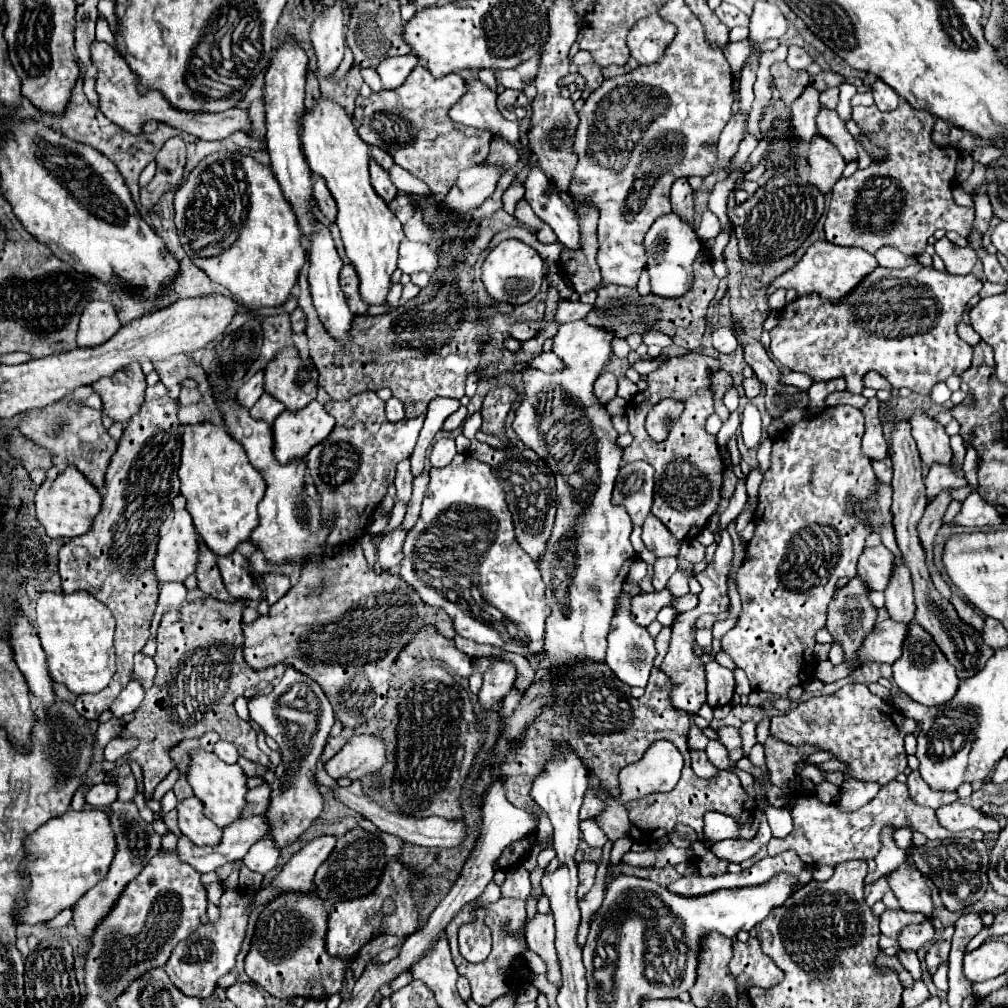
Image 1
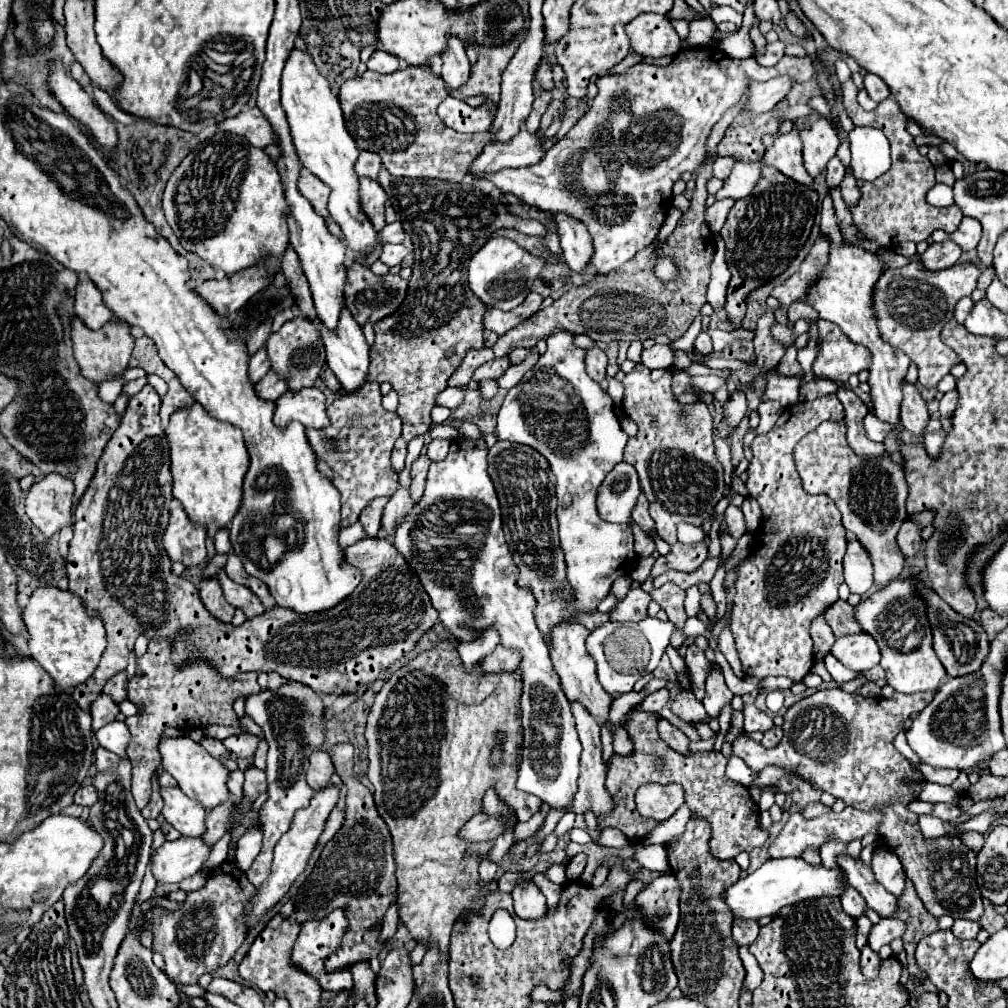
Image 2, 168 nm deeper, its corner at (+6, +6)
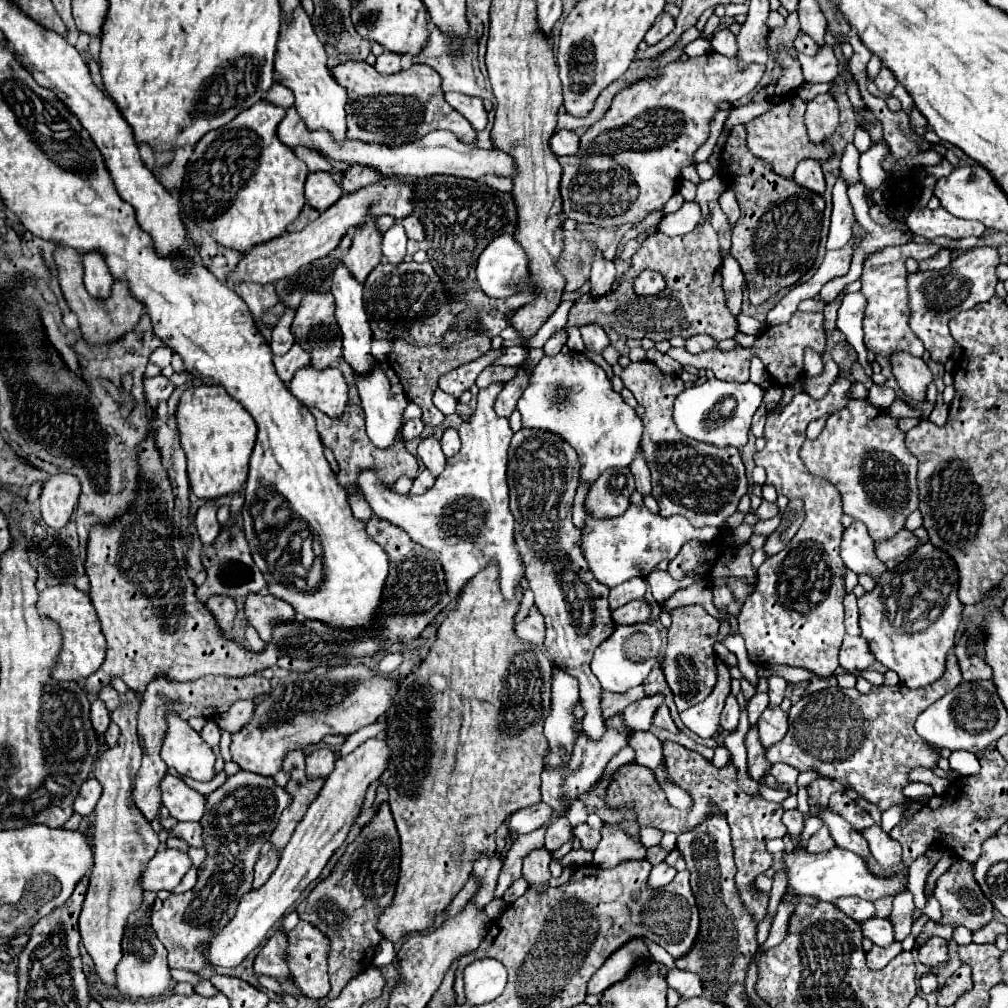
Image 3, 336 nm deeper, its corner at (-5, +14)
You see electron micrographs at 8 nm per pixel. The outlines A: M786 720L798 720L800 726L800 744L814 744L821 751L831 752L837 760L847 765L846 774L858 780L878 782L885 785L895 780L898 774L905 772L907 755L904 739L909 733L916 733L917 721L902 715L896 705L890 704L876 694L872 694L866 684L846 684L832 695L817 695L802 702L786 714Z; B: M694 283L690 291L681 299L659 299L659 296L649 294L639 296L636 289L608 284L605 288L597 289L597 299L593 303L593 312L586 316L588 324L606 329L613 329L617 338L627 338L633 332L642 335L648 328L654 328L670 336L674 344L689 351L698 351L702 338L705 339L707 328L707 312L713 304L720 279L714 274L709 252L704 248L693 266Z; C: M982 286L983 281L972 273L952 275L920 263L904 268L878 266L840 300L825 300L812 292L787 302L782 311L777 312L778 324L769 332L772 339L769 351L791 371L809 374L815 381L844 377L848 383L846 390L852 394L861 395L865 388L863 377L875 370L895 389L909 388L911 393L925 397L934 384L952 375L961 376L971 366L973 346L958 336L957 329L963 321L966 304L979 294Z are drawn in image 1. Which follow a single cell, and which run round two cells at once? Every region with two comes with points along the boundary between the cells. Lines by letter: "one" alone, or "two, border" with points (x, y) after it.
A: one
B: one
C: one

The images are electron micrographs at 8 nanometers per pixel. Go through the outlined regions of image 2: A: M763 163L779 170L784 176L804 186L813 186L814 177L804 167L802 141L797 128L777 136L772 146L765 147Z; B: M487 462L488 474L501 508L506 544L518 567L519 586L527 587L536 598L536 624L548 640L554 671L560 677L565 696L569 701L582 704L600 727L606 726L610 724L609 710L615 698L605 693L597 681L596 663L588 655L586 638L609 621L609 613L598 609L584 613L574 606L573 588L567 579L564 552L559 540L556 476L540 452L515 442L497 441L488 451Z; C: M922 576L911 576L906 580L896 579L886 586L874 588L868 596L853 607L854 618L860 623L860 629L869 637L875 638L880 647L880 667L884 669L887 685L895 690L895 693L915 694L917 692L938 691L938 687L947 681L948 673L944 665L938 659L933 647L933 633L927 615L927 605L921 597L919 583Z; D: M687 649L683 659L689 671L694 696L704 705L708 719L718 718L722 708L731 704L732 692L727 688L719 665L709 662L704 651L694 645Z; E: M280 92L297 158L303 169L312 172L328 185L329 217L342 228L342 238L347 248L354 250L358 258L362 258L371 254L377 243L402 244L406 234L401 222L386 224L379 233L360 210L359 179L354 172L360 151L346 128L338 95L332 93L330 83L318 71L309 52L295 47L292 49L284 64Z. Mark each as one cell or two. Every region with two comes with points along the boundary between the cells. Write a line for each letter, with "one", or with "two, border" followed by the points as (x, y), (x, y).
A: one
B: two, border (590, 633), (576, 622), (563, 622), (552, 631), (548, 640)
C: one
D: two, border (711, 663), (705, 682), (701, 701)
E: one

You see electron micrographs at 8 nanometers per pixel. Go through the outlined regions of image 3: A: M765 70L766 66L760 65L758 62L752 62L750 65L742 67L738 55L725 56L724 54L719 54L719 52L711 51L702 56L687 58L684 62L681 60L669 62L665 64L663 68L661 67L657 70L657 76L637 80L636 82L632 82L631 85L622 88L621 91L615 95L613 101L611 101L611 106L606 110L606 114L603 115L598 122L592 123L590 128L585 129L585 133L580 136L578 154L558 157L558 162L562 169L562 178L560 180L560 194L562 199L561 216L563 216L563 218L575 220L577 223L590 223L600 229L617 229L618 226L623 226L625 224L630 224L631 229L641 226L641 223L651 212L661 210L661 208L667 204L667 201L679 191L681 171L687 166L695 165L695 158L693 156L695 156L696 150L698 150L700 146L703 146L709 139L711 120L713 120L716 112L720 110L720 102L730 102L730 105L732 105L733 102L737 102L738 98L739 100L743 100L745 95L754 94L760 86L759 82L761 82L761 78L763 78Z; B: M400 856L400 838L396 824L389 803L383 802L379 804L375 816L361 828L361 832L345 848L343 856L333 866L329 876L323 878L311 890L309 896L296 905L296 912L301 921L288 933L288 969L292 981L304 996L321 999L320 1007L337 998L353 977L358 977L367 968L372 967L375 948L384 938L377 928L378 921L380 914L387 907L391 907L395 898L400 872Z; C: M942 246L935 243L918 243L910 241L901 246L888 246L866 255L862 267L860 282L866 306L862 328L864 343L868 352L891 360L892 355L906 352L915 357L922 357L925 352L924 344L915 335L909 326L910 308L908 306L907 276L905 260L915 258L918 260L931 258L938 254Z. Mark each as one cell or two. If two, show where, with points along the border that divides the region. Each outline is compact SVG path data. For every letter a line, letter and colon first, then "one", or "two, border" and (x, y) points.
A: one
B: two, border (301, 921), (306, 920), (314, 925), (330, 942), (327, 949), (330, 990), (321, 999)
C: one

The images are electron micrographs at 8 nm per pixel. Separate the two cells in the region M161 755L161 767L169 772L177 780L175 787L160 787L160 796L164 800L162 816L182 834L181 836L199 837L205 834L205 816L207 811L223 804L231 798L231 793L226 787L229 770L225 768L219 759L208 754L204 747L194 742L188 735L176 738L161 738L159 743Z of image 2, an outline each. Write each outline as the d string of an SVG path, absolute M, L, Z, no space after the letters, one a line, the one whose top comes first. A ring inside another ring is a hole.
M185 734L176 738L161 738L159 751L161 755L160 768L169 772L177 780L177 786L180 790L188 798L200 802L205 811L213 810L216 806L231 798L231 793L226 787L229 770L220 763L219 759L213 758L211 754L204 750L202 745L194 742L188 735Z
M177 785L160 787L159 793L164 800L162 816L182 834L181 836L199 837L205 834L207 811L200 805L200 802L188 798Z

